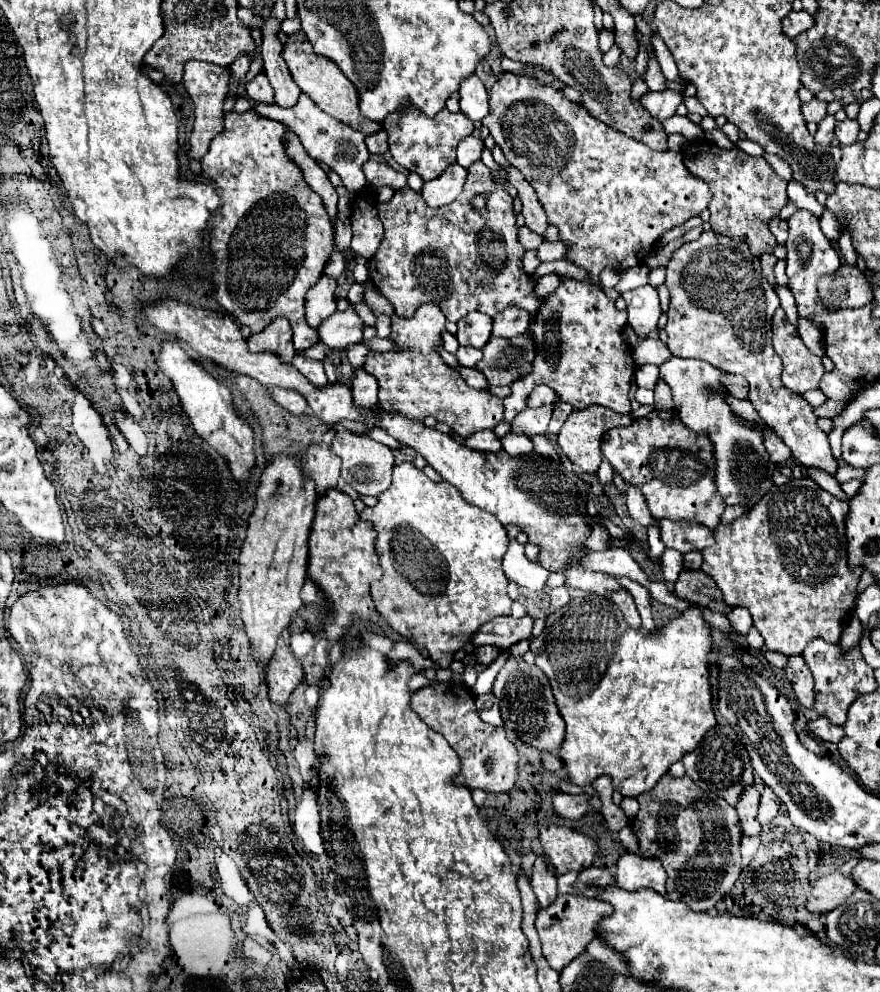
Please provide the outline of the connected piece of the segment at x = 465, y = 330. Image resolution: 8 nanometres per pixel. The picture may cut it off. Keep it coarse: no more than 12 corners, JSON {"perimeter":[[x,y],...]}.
{"perimeter":[[480,311],[458,321],[460,345],[482,349],[492,337],[492,317]]}

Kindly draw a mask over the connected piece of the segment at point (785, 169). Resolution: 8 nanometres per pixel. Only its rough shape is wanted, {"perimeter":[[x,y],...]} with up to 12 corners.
{"perimeter":[[764,153],[764,159],[786,181],[792,179],[792,169],[778,155]]}

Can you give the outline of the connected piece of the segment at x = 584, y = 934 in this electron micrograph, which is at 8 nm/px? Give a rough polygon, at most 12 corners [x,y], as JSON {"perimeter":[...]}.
{"perimeter":[[558,895],[536,929],[554,971],[596,937],[610,903]]}

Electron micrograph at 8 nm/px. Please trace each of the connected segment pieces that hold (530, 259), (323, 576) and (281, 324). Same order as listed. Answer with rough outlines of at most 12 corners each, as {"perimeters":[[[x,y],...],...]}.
{"perimeters":[[[536,250],[522,258],[523,269],[532,274],[540,264]],[[340,489],[318,497],[308,575],[330,645],[376,613],[376,531]],[[276,317],[248,337],[250,351],[296,355],[290,321]]]}

